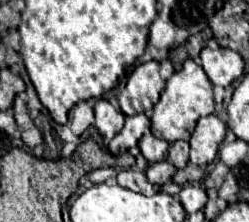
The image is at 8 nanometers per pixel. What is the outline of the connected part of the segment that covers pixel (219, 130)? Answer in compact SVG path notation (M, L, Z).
M215 116L199 118L189 140L189 161L197 166L207 166L217 158L217 148L225 138L225 124Z

